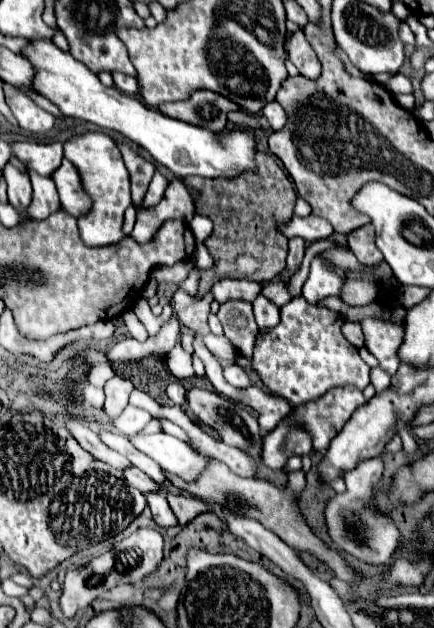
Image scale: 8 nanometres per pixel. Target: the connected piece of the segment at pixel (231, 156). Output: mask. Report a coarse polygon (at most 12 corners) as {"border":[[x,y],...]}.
{"border":[[49,38],[27,40],[35,92],[121,132],[179,178],[233,178],[253,130],[225,136],[103,86]]}

